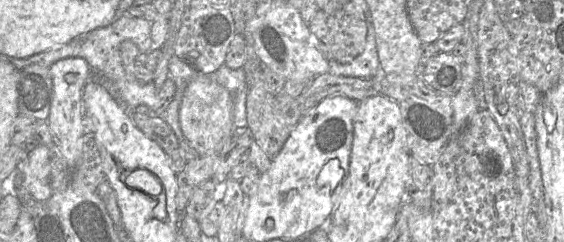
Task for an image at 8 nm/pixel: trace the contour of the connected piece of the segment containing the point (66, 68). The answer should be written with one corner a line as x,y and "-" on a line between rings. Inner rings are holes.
65,58
50,66
50,74
53,81
53,97
46,120
52,138
50,149
57,152
67,166
75,167
83,150
81,98
86,84
96,80
94,75
97,73
82,58

